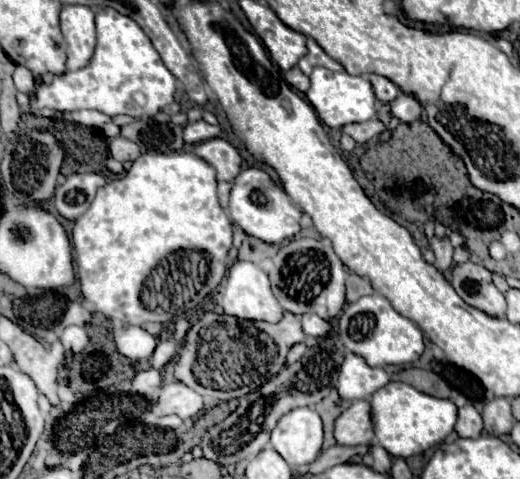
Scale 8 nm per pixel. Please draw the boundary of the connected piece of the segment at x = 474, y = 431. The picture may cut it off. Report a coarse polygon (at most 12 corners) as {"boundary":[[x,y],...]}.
{"boundary":[[473,404],[459,408],[455,430],[463,438],[479,438],[483,418]]}

